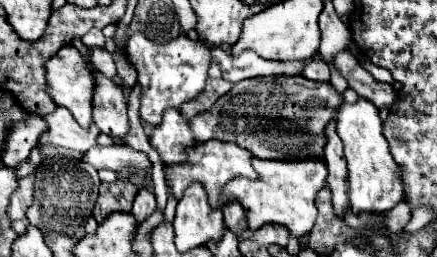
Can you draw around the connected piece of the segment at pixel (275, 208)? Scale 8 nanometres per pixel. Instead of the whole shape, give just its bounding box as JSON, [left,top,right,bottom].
[222,160,326,238]

